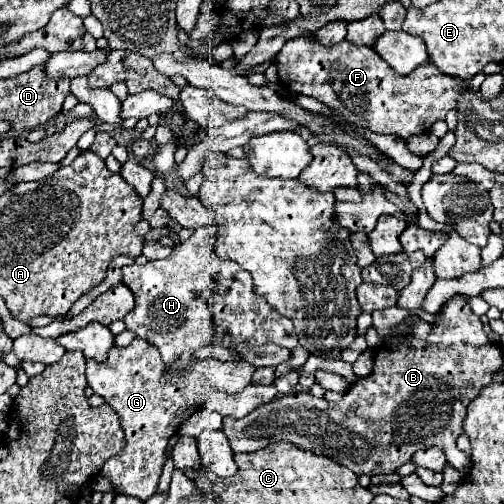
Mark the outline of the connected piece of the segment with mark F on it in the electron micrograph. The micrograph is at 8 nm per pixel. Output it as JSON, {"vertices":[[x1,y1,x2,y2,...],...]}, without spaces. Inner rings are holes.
{"vertices":[[306,32,298,38,288,40,282,50,274,56,274,66,278,68,280,84,286,86,294,94,312,96,326,106,340,112,348,122,368,128,380,134,394,134,398,138,408,138,412,134,424,134,432,128,436,120,444,120,446,112,458,106,458,98,464,94,462,78,442,74,432,62,418,66,412,74,400,76,394,72,370,46,356,46,346,40,338,42,336,46,322,46,312,32]]}

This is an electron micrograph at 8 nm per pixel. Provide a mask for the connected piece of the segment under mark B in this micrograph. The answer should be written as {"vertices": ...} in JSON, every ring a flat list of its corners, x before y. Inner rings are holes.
{"vertices":[[460,296,450,298,440,308,432,326,434,326,432,334,426,340,402,338,402,344,394,342,382,346,376,352,372,374,360,378,358,384,350,386,350,390,338,404,326,402,324,398,318,400,308,392,294,392,252,410,248,416,240,420,234,420,230,416,224,418,222,430,228,436,232,450,254,452,272,442,294,442,302,450,326,456,350,468,358,476,360,474,372,476,372,474,392,474,398,466,408,462,414,456,414,452,438,446,446,454,446,460,450,464,454,464,458,470,468,472,470,458,462,450,458,450,456,438,462,434,462,422,468,404,486,384,492,382,492,374,500,370,502,352,498,344,492,344,486,338,480,318,470,310,468,302]]}

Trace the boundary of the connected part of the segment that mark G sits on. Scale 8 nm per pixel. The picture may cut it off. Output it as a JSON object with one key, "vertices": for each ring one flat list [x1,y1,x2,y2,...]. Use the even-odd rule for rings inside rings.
{"vertices":[[134,338,134,342,126,348,114,346,104,362,86,360,88,384,92,386,94,394,102,396,106,404,118,414,126,438,122,452,108,458,98,474,110,480,114,492,148,500,156,492,162,466,166,462,168,440,178,432,186,418,204,408,208,386,224,392,240,392,252,382,252,372,254,366,244,360,198,360,180,382,170,382,166,380,166,370,162,370,158,350,154,350,154,346,146,344,142,338]]}

